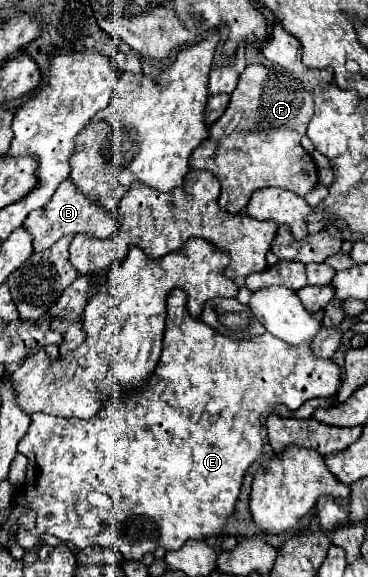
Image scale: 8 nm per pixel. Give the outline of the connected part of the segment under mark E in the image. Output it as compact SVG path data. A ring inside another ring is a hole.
M176 288L168 294L168 316L166 316L166 334L164 334L164 344L162 344L162 356L160 356L152 376L148 378L148 382L144 386L140 386L136 390L116 390L116 394L112 394L108 400L102 402L102 408L90 420L82 420L82 418L66 420L66 418L50 416L50 414L44 414L44 412L32 414L30 430L18 442L18 452L22 452L28 458L28 472L26 472L24 492L28 496L30 508L38 512L38 528L34 528L30 532L24 530L24 528L18 528L16 540L24 550L30 550L38 544L38 538L42 534L52 534L52 536L58 536L60 540L72 542L80 550L86 548L86 546L118 548L126 560L142 560L142 556L146 552L156 550L158 546L164 546L166 550L178 550L178 548L184 546L186 540L206 540L206 538L214 536L216 532L220 532L224 528L228 516L234 510L234 504L236 504L236 498L238 498L238 492L240 492L240 486L242 486L244 472L248 470L248 466L252 462L256 462L262 456L264 440L260 438L260 428L262 428L260 416L262 414L268 416L270 408L276 406L276 404L286 404L290 410L296 410L304 404L304 400L310 400L310 398L316 398L316 396L334 396L338 392L338 386L340 386L340 366L334 360L316 358L312 348L310 348L310 342L290 346L284 340L280 340L280 338L276 338L268 332L264 332L262 336L248 338L248 340L226 338L226 336L218 334L216 330L212 330L206 322L192 318L190 312L188 312L188 306L186 306L184 290ZM92 492L108 494L108 510L90 508L92 502L94 502L94 498L90 496Z

